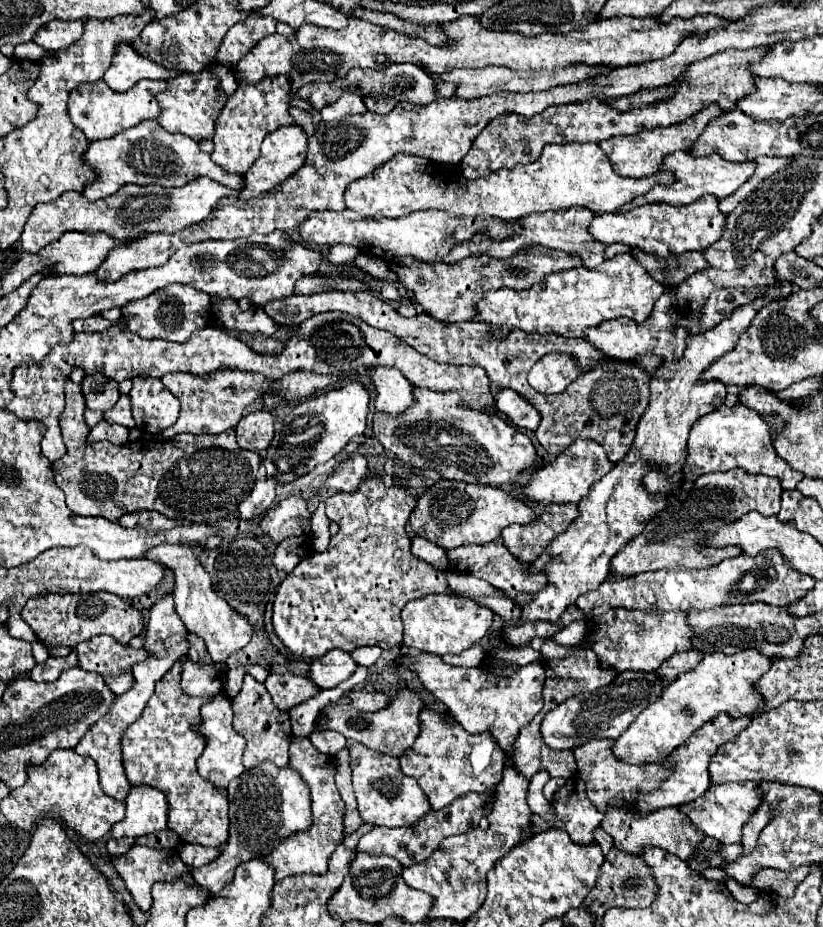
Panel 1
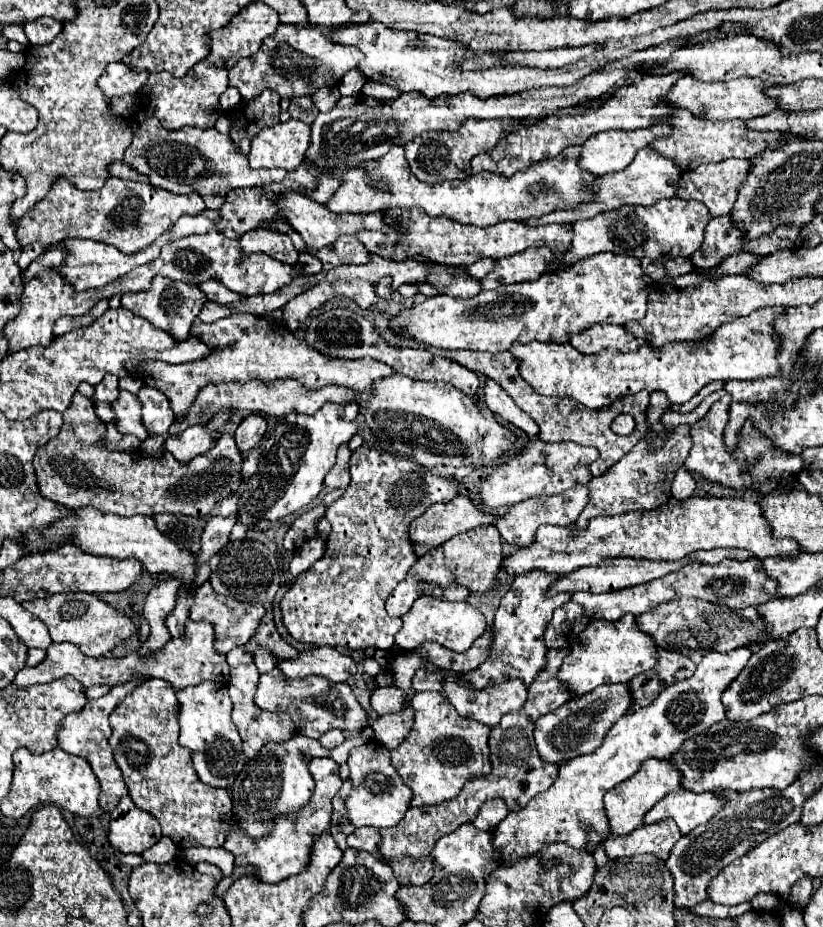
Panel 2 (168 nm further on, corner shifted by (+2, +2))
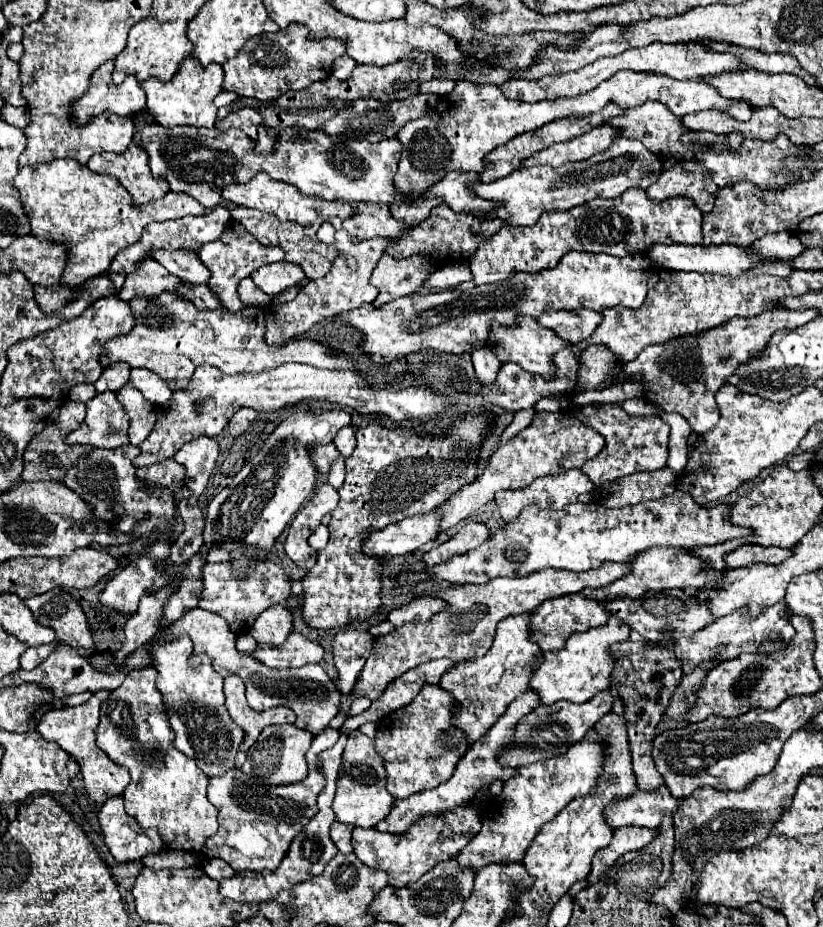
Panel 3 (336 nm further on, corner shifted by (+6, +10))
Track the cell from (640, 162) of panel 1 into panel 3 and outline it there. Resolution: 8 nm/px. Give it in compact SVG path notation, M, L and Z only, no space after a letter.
M603 124L593 128L591 132L585 132L577 138L571 138L567 142L559 142L559 144L551 144L549 148L537 152L535 156L527 158L523 162L523 166L563 166L567 162L579 162L579 160L587 160L593 154L599 154L601 150L607 150L615 140L617 140L619 130Z

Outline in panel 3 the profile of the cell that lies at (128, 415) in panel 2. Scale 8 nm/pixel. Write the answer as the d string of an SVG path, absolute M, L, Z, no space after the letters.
M125 384L117 392L117 400L121 402L121 406L125 408L125 412L131 420L129 440L133 446L139 446L153 430L153 424L157 420L157 408L155 408L155 404L147 402L143 398L143 394L137 388L133 388L131 384Z

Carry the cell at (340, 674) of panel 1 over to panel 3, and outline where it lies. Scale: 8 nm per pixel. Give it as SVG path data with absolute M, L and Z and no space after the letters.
M291 632L281 646L257 646L253 658L265 662L269 668L301 668L305 664L323 662L323 646Z

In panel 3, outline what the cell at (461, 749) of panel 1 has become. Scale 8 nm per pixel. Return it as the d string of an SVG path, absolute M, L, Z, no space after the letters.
M425 684L411 704L379 722L375 750L385 760L387 790L395 798L409 798L415 792L437 788L453 776L457 762L467 752L463 730L451 724L453 708L453 696L447 690L437 684Z

